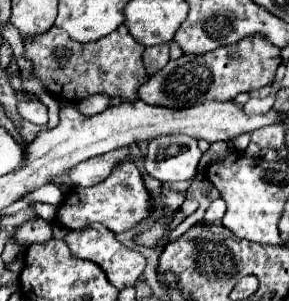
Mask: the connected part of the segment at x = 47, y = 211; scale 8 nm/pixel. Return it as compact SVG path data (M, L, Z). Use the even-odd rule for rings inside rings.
M34 202L32 205L35 207L36 214L38 217L48 221L52 222L56 219L56 212L58 210L58 205L50 205L40 202Z

